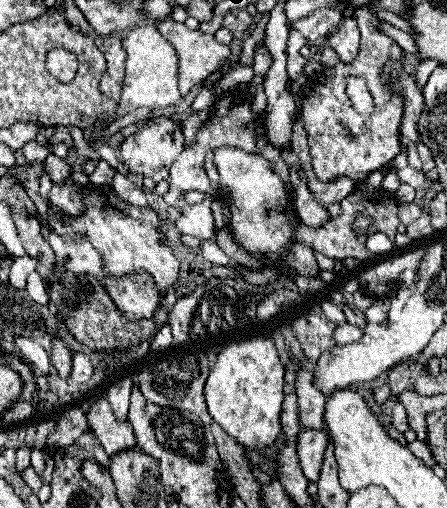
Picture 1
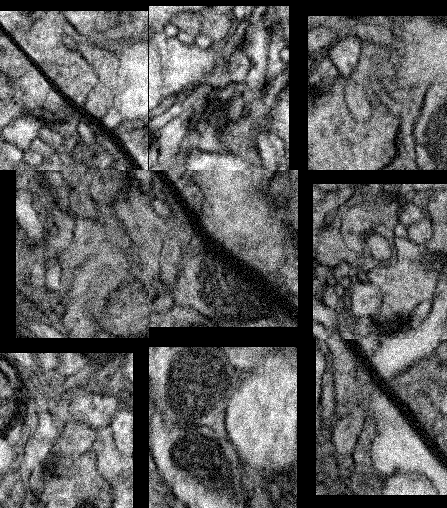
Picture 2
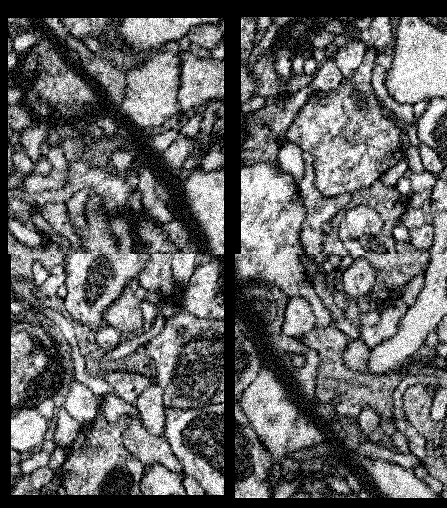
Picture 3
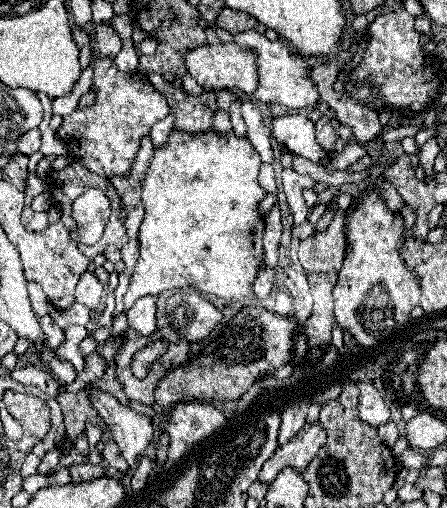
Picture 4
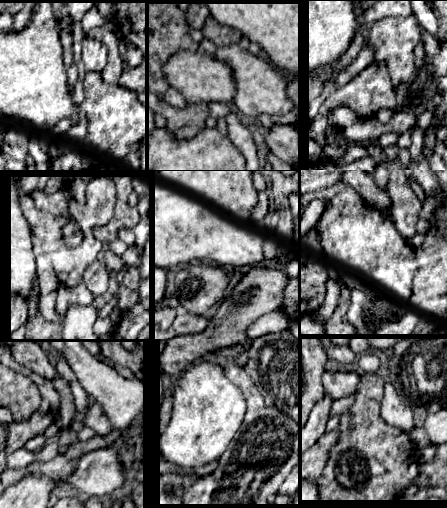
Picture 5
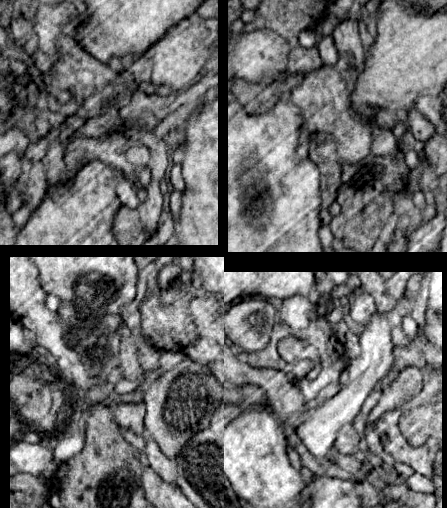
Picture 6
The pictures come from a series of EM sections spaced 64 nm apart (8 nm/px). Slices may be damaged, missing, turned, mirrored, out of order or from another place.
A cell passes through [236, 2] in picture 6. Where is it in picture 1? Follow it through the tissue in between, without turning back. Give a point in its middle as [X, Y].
[202, 10]

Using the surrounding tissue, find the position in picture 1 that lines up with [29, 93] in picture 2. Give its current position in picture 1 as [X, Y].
[24, 95]

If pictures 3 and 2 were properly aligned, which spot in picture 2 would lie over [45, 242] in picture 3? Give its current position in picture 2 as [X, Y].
[51, 225]

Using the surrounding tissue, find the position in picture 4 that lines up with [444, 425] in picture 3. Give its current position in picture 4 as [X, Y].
[7, 440]

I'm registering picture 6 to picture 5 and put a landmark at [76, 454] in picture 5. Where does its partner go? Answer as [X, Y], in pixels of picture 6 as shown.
[362, 480]

